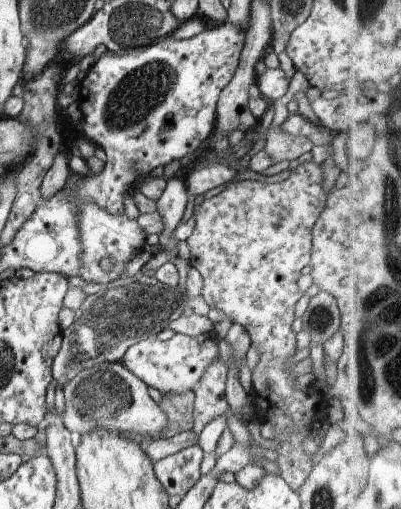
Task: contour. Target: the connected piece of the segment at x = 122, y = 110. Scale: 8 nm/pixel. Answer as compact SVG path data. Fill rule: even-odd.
M229 21L221 25L221 27L213 27L213 29L204 29L202 33L197 36L191 37L190 39L179 40L177 37L172 35L164 36L159 41L154 44L150 44L145 47L143 45L135 47L135 49L130 49L124 54L116 54L111 52L104 53L94 64L88 69L85 78L78 82L79 95L77 95L77 102L81 113L83 113L83 133L85 134L85 139L91 141L96 148L99 148L105 152L107 160L104 163L104 169L101 173L95 177L95 181L85 181L83 182L83 187L81 187L81 199L85 201L93 201L97 207L117 215L117 213L124 212L124 194L131 193L133 189L137 188L140 178L149 176L153 169L157 167L165 167L169 163L175 160L181 160L186 155L189 155L191 151L194 154L199 151L201 145L209 139L211 133L215 131L216 122L216 104L221 95L221 91L229 84L229 81L233 78L236 73L240 63L240 54L244 47L244 38L246 37L246 29L241 30L240 28L235 28Z

